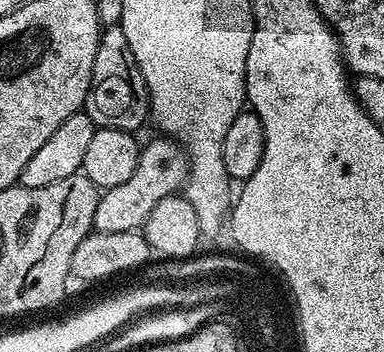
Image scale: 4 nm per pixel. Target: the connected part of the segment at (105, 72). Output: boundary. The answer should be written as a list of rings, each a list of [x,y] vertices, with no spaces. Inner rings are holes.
[[[119,25],[107,26],[101,32],[98,43],[98,55],[94,55],[92,86],[84,100],[83,112],[101,129],[117,129],[135,134],[150,117],[148,108],[148,88],[138,71],[134,51],[126,43],[126,31]]]

